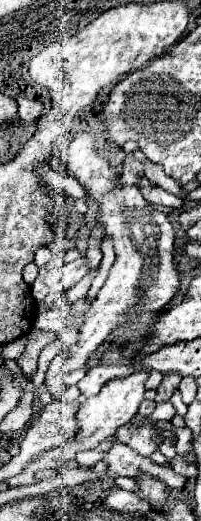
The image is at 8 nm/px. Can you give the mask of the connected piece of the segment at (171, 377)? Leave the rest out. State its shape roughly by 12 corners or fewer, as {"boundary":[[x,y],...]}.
{"boundary":[[164,374],[154,402],[168,402],[178,390],[182,376]]}

